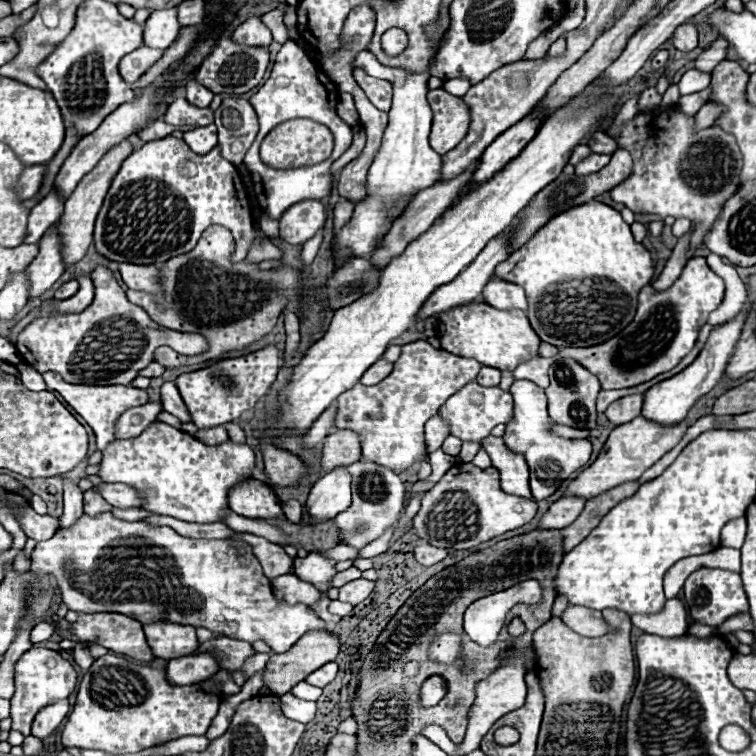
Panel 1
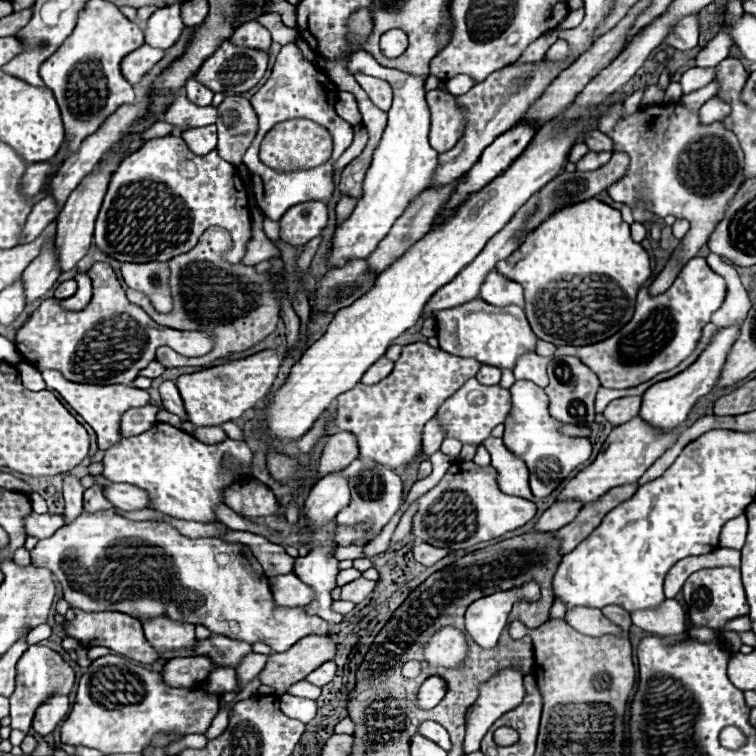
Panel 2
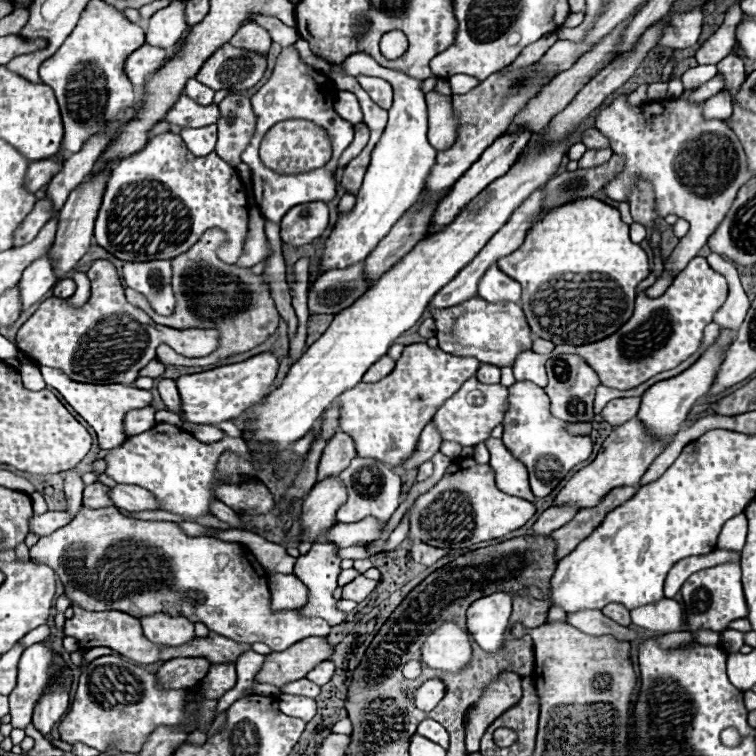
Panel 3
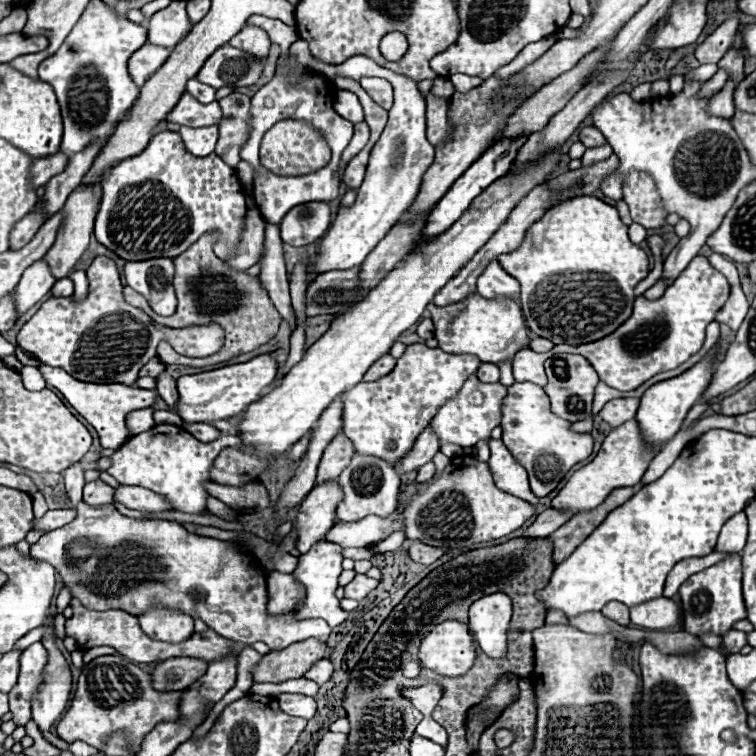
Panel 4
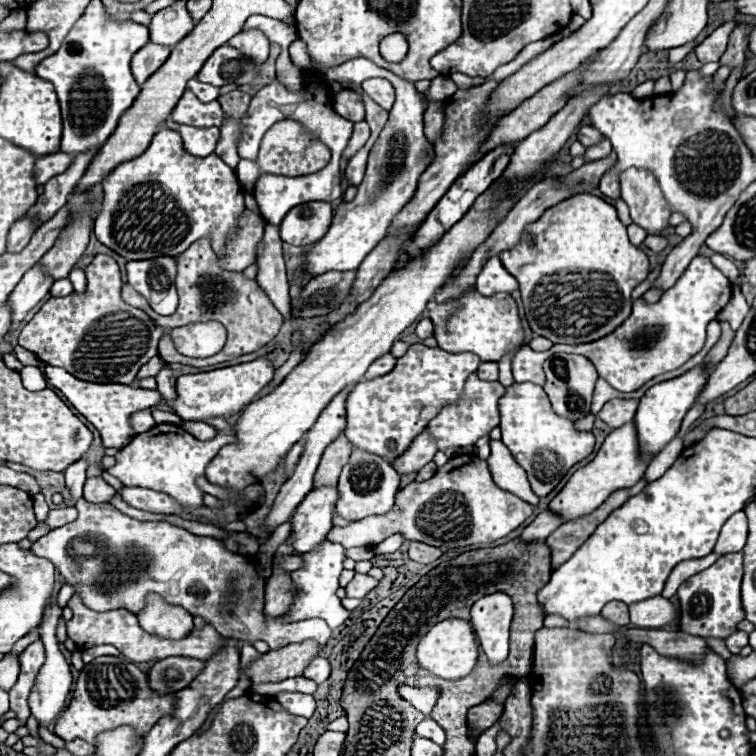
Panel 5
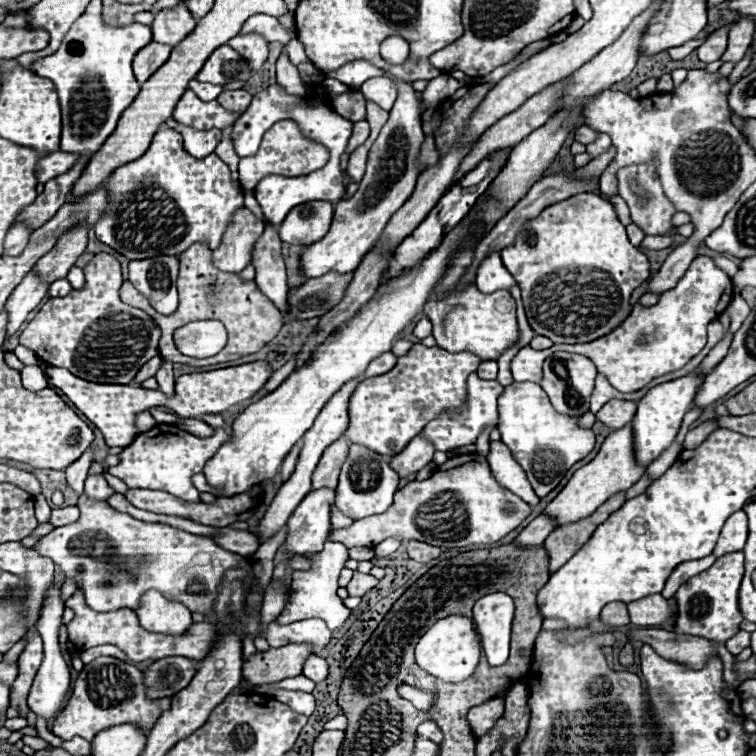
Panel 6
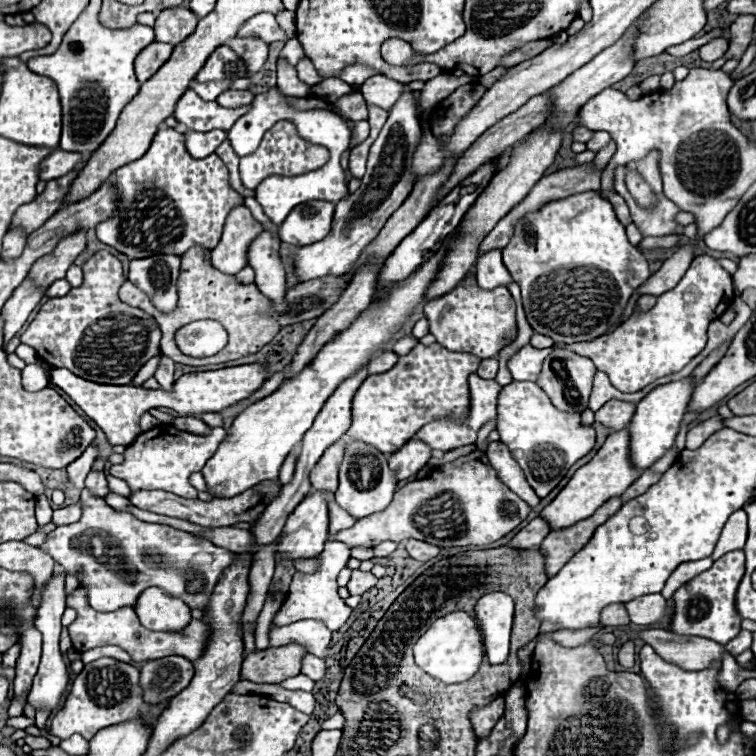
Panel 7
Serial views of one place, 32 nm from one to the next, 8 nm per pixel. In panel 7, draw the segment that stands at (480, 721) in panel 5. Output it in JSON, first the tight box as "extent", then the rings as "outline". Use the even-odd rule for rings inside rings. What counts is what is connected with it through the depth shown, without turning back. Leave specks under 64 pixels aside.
{"extent":[470,697,506,738],"outline":[[[504,697],[494,699],[488,706],[478,708],[472,712],[470,720],[474,724],[474,730],[478,734],[478,738],[486,738],[490,734],[490,730],[494,728],[494,724],[502,718],[506,710]]]}

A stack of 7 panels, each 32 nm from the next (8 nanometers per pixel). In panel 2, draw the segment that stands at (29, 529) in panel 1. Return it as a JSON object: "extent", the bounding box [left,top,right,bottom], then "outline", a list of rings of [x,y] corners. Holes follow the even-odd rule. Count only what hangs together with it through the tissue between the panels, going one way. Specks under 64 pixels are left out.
{"extent":[26,514,66,540],"outline":[[[30,514],[26,518],[26,530],[30,536],[36,536],[38,540],[42,538],[50,538],[50,534],[54,534],[58,528],[62,528],[62,524],[66,524],[64,514]]]}

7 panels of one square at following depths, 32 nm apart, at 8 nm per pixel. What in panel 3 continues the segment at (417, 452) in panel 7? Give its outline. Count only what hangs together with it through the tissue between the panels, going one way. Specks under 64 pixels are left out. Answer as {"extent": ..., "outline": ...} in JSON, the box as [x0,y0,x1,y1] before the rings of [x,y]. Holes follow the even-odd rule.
{"extent":[402,422,442,470],"outline":[[[430,422],[420,434],[420,440],[418,440],[418,446],[416,446],[414,454],[406,462],[402,462],[402,470],[412,470],[412,468],[418,468],[420,464],[432,460],[432,456],[440,450],[440,442],[442,442],[440,434],[434,428],[434,424]]]}

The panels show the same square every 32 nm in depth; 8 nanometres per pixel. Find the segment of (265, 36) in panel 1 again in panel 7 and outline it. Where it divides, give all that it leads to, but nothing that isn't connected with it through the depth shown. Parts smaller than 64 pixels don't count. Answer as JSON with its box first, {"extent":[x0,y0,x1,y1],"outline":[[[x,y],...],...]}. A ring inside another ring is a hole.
{"extent":[228,38,268,76],"outline":[[[232,38],[228,42],[228,46],[242,58],[242,62],[248,70],[248,76],[256,74],[266,62],[268,46],[258,38]]]}

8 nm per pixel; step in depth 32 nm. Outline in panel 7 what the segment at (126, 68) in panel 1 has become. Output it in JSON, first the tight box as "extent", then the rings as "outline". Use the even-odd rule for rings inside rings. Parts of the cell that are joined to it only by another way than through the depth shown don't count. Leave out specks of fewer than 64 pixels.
{"extent":[134,42,172,82],"outline":[[[152,42],[150,46],[146,46],[134,62],[138,80],[146,82],[148,78],[152,78],[156,70],[170,58],[170,54],[172,54],[172,46],[162,46],[160,42]]]}

